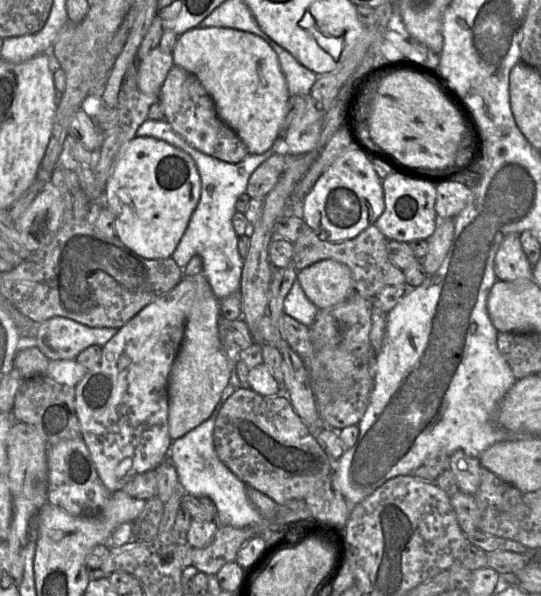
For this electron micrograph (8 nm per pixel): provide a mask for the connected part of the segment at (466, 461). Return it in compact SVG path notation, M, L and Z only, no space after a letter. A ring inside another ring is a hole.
M458 450L450 456L448 469L454 474L460 491L475 495L481 482L481 467L479 458Z

